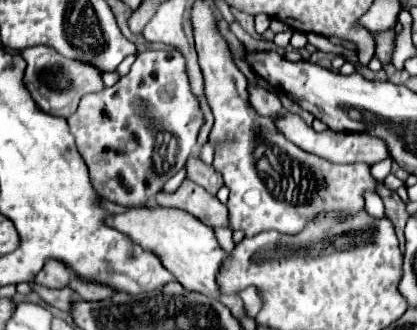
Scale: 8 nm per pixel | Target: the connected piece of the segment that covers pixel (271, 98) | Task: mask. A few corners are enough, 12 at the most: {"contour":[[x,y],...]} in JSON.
{"contour":[[256,83],[248,85],[250,105],[264,117],[282,109],[278,95]]}

